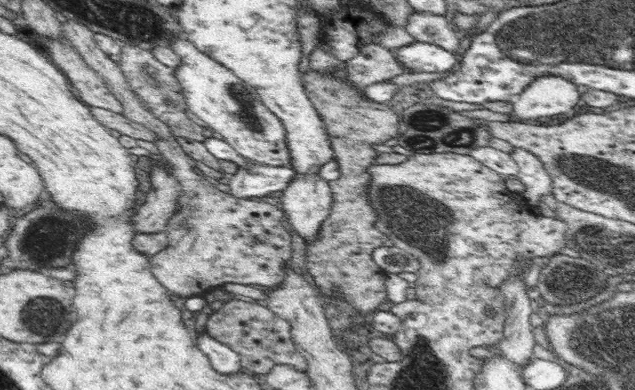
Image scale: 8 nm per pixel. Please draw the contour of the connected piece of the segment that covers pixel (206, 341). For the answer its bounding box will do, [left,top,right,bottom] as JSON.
[197,330,241,374]

